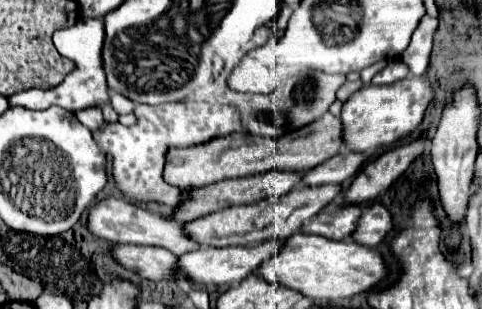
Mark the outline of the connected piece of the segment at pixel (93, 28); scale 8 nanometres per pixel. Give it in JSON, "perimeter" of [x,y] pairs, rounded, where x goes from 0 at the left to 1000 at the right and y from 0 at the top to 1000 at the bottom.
{"perimeter":[[[172,55],[151,87],[122,94],[110,113],[110,139],[118,165],[131,184],[143,184],[147,197],[164,197],[172,172],[197,172],[197,184],[210,184],[214,68],[193,55]]]}

